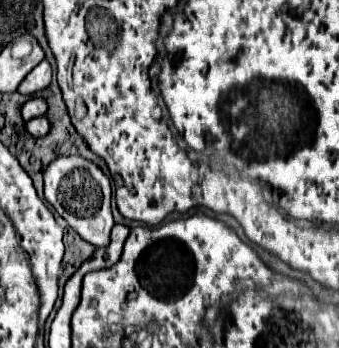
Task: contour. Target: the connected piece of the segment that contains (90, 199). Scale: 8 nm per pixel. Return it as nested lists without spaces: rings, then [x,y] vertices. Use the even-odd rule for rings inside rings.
[[[81,155],[57,157],[45,171],[45,199],[85,241],[93,243],[95,247],[109,245],[113,227],[111,185],[109,177],[93,161]]]

